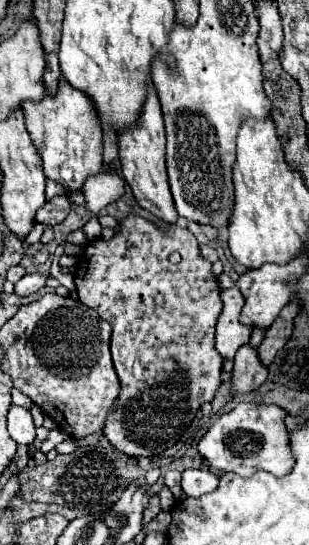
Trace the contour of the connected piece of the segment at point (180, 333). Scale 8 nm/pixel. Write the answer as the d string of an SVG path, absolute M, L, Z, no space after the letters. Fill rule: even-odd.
M129 215L125 221L119 223L119 233L105 241L105 239L95 239L91 241L83 253L79 255L79 263L77 263L77 273L75 273L75 287L77 287L77 295L79 295L79 301L83 301L87 307L95 309L99 313L101 319L105 319L109 325L111 325L111 355L113 355L113 363L115 363L115 371L119 375L119 381L121 381L121 397L115 401L113 405L113 411L109 413L107 417L107 423L105 423L105 437L109 439L109 443L123 455L127 457L155 457L155 455L161 455L167 447L175 445L181 435L185 433L185 429L191 425L191 421L195 419L197 411L201 409L203 403L211 401L221 385L221 365L223 365L223 357L215 351L215 323L217 323L217 317L221 313L221 289L217 285L217 279L211 271L211 263L205 261L201 255L199 255L199 245L197 245L197 239L187 231L187 229L171 229L169 233L163 233L161 229L157 229L153 223L149 223L147 219L139 217L139 215ZM171 253L179 253L181 255L181 261L179 263L171 263Z

